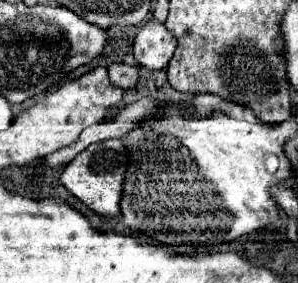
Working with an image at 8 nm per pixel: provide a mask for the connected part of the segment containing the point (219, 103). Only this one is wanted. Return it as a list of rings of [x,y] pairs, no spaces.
[[[199,94],[189,104],[193,108],[197,108],[197,116],[209,116],[213,110],[227,112],[227,108],[229,108],[229,102],[223,100],[221,96],[215,96],[215,94]]]

